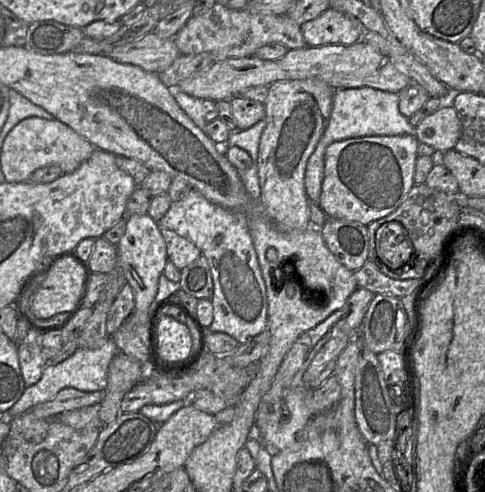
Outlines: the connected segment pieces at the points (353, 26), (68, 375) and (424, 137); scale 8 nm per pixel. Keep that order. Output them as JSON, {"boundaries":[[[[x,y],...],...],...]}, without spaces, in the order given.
{"boundaries":[[[[328,8],[317,18],[300,26],[307,46],[319,47],[329,44],[354,44],[362,39],[358,24],[348,15]]],[[[109,336],[103,346],[97,349],[78,348],[71,356],[55,365],[46,365],[40,380],[26,387],[18,401],[6,412],[6,417],[12,419],[15,416],[28,412],[32,407],[47,401],[51,401],[64,388],[75,388],[83,392],[96,392],[107,387],[108,366],[119,352],[117,346]]],[[[450,99],[426,116],[415,127],[415,131],[418,142],[431,146],[437,153],[454,149],[461,136],[462,126]]]]}

